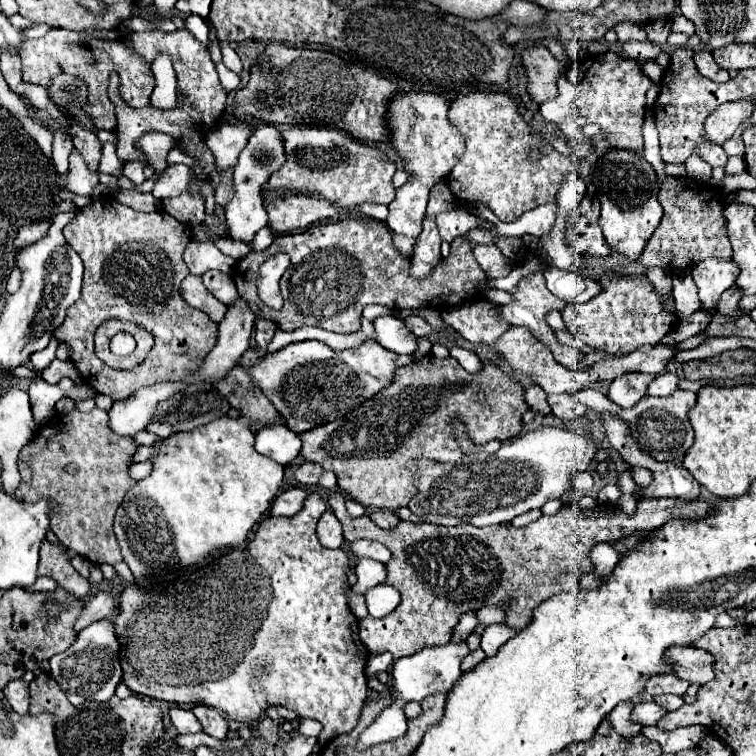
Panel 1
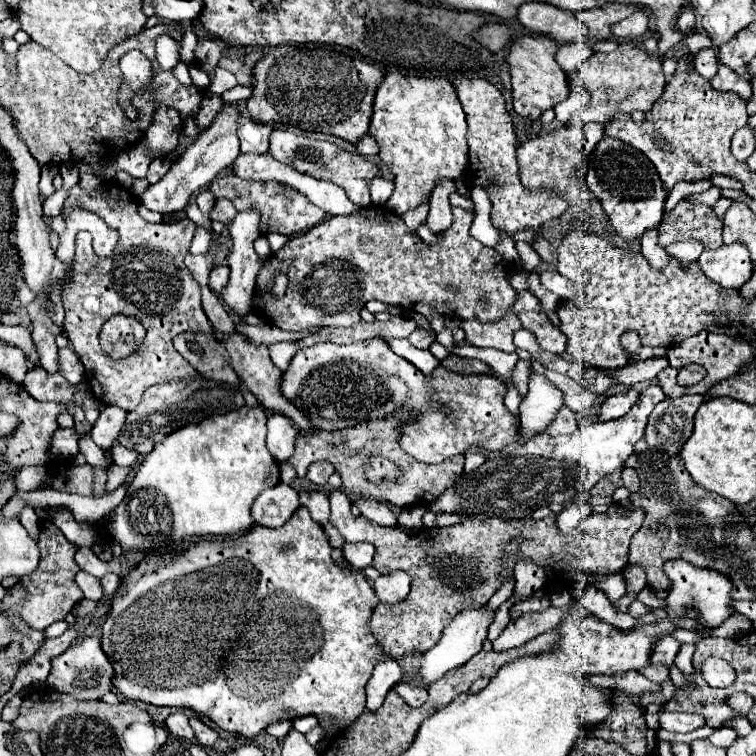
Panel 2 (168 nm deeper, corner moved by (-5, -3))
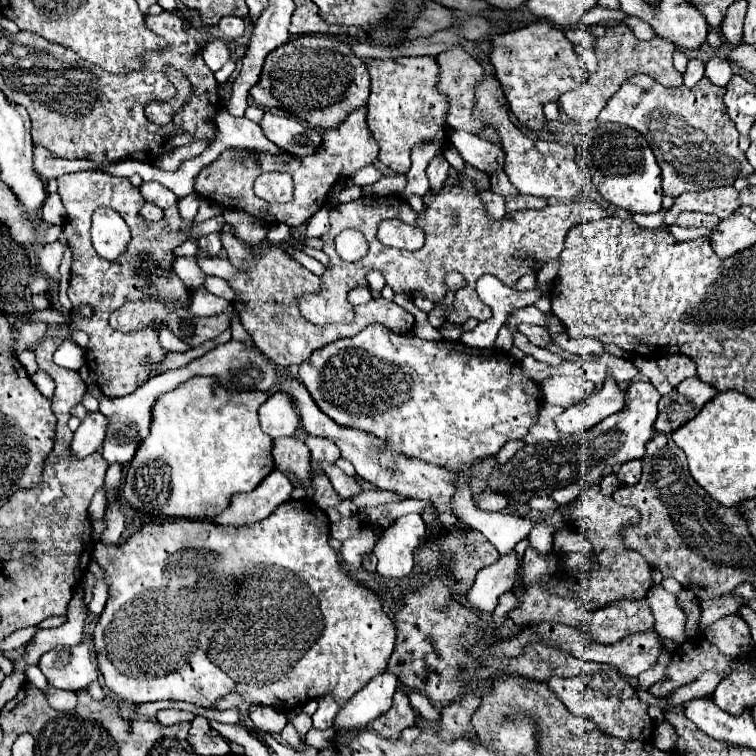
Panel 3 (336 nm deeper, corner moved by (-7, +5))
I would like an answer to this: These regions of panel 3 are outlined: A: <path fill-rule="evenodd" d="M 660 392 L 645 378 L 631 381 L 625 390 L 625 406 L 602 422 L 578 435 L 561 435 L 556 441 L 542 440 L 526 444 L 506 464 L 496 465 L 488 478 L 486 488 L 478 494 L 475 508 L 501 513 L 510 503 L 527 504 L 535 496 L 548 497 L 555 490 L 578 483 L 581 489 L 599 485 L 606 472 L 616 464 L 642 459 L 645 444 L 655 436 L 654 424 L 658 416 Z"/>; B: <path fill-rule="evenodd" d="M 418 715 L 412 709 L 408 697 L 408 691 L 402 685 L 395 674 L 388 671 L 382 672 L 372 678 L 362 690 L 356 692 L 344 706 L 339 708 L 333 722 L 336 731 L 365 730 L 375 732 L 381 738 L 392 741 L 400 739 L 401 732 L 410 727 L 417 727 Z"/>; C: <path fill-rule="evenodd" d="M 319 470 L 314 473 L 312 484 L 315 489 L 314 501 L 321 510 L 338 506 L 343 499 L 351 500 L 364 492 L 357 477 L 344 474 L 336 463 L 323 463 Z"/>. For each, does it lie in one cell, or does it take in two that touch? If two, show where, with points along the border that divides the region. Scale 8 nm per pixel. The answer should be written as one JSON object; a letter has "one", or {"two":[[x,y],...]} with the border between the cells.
{"A":{"two":[[488,492],[496,492],[503,495],[509,503]]},"B":{"two":[[399,685],[392,694],[389,707],[363,727]]},"C":{"two":[[319,471],[328,478],[332,488],[342,499]]}}

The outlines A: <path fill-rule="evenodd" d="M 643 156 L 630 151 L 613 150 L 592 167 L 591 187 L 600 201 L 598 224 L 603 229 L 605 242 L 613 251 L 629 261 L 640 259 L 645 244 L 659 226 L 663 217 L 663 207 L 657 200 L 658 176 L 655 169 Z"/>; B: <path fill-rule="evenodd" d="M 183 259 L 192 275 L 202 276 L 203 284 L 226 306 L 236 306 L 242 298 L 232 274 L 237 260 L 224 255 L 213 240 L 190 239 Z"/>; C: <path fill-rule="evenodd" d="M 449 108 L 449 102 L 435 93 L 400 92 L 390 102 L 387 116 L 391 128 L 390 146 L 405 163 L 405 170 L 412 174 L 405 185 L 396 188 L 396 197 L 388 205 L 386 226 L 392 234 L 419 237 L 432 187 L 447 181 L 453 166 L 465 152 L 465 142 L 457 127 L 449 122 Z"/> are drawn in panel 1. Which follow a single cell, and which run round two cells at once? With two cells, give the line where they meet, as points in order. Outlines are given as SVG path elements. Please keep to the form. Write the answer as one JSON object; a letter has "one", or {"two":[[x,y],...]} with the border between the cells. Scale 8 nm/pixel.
{"A":"one","B":{"two":[[231,274],[212,270],[207,271],[202,276]]},"C":"one"}

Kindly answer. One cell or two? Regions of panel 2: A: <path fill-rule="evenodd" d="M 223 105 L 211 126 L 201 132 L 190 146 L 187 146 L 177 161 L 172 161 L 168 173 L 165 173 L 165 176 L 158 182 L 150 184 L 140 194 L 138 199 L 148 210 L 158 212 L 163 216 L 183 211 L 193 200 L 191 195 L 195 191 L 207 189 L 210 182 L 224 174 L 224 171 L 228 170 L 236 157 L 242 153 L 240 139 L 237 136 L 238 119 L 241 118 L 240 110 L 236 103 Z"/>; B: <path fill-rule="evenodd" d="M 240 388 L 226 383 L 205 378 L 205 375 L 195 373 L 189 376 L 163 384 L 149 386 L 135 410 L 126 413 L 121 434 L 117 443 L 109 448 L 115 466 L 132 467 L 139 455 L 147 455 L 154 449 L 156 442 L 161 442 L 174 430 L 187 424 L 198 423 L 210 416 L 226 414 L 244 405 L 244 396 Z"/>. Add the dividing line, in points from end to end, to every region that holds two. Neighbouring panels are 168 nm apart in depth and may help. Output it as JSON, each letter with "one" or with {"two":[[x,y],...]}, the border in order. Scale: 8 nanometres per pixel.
{"A":"one","B":{"two":[[117,444],[124,445],[139,454]]}}

